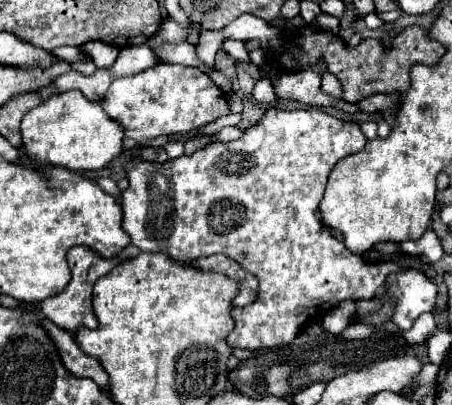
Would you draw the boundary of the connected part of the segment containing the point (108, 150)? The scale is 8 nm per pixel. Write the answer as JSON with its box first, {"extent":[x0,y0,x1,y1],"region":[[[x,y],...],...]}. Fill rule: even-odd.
{"extent":[22,91,124,171],"region":[[[78,91],[52,95],[22,119],[22,147],[38,163],[50,163],[72,171],[98,171],[124,149],[124,133],[106,117],[98,101],[86,101]]]}

